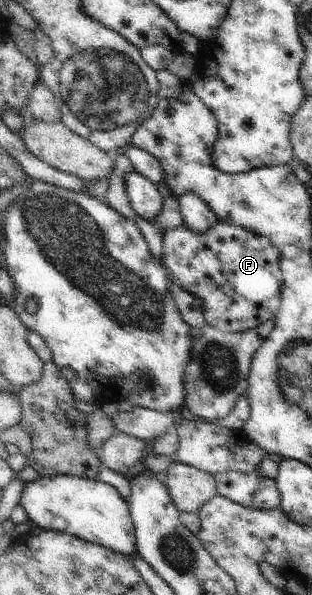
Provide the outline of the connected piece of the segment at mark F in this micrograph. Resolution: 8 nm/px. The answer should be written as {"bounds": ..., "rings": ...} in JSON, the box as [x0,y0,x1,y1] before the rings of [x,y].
{"bounds":[164,221,283,332],"rings":[[[220,221],[212,230],[203,232],[202,234],[193,231],[187,224],[176,230],[168,230],[164,233],[164,262],[169,267],[176,281],[182,285],[190,294],[195,294],[204,301],[204,315],[208,325],[214,328],[222,329],[226,332],[246,332],[264,325],[270,319],[277,320],[282,310],[282,287],[283,287],[283,272],[282,272],[282,249],[266,235],[256,234],[254,231],[243,226],[236,226],[232,223]]]}

